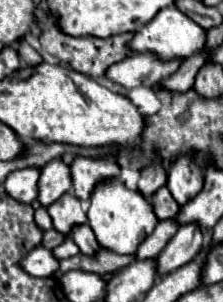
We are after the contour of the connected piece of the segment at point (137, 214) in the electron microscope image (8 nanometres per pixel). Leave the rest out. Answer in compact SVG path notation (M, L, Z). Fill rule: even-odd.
M113 180L109 184L99 184L95 188L95 192L91 194L91 206L87 210L87 218L89 218L87 224L95 232L97 242L105 250L111 250L117 254L135 254L137 246L157 226L157 218L153 214L151 202L145 196L141 196L139 192L125 188L117 180Z

